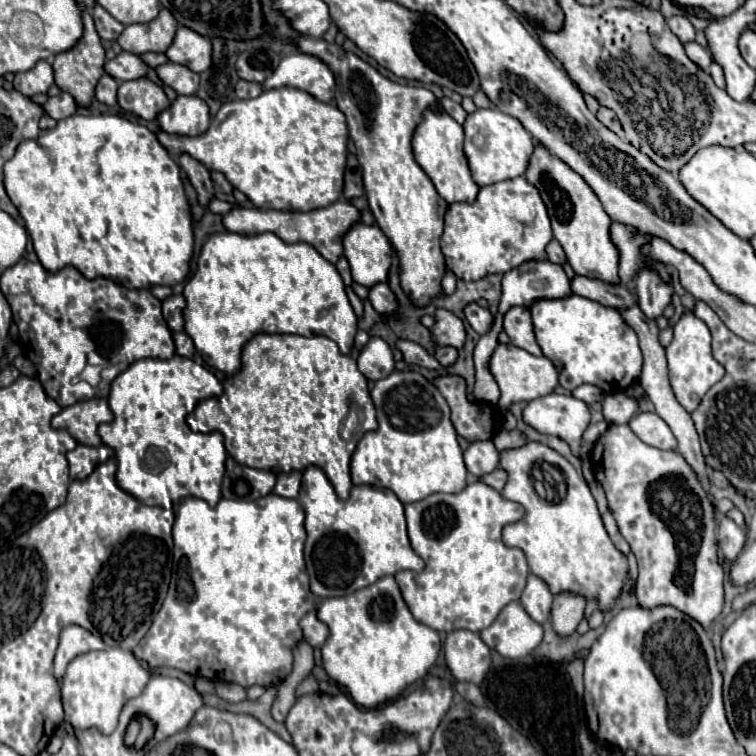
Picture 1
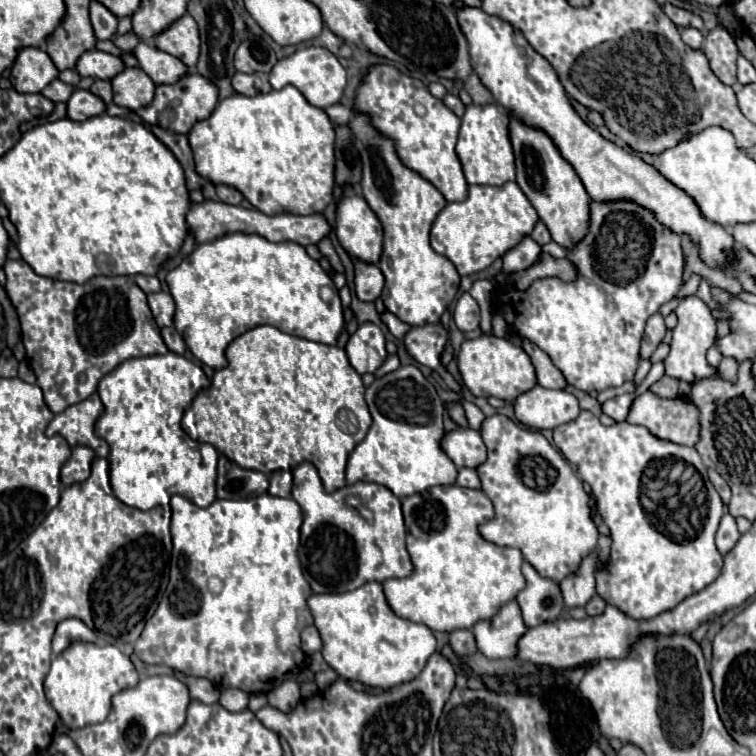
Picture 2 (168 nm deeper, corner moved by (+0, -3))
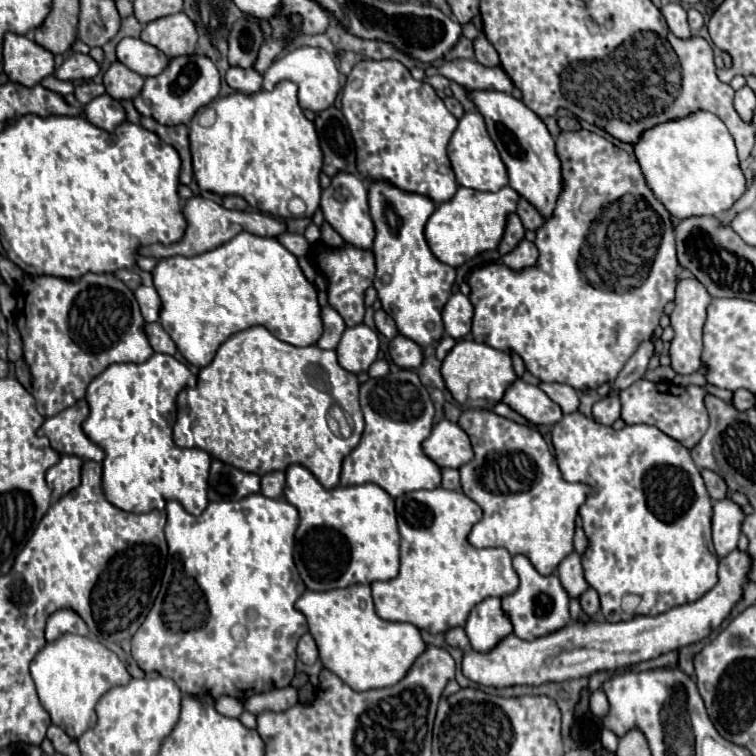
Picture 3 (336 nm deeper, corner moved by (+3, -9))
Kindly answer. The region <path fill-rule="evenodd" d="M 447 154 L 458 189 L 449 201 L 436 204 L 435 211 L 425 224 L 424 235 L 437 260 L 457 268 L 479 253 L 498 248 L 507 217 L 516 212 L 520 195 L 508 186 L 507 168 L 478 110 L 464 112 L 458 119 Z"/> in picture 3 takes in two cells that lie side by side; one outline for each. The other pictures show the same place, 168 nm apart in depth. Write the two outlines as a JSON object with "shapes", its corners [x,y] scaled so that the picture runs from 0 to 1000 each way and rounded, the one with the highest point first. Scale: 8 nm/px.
{"shapes":[[[[632,146],[614,148],[614,152],[606,157],[604,169],[594,185],[591,204],[606,246],[638,254],[655,254],[672,246],[671,222],[647,181],[642,159]]],[[[606,246],[604,254],[594,266],[577,270],[565,296],[562,296],[562,319],[578,344],[595,353],[608,353],[634,335],[659,328],[671,287],[683,280],[688,258],[675,246],[655,254],[638,254]]]]}

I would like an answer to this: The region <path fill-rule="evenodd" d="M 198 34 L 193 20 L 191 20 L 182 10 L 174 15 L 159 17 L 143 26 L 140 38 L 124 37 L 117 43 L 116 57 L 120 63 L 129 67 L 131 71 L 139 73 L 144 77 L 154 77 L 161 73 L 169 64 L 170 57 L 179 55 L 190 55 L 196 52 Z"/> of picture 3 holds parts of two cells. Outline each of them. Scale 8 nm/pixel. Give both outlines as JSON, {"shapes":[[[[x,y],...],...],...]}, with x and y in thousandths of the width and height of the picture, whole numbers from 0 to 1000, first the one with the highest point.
{"shapes":[[[[241,13],[190,33],[185,50],[224,77],[258,70],[262,57],[261,37]]],[[[164,49],[153,60],[153,75],[173,94],[190,102],[204,102],[224,85],[224,75],[198,57],[181,49]]]]}

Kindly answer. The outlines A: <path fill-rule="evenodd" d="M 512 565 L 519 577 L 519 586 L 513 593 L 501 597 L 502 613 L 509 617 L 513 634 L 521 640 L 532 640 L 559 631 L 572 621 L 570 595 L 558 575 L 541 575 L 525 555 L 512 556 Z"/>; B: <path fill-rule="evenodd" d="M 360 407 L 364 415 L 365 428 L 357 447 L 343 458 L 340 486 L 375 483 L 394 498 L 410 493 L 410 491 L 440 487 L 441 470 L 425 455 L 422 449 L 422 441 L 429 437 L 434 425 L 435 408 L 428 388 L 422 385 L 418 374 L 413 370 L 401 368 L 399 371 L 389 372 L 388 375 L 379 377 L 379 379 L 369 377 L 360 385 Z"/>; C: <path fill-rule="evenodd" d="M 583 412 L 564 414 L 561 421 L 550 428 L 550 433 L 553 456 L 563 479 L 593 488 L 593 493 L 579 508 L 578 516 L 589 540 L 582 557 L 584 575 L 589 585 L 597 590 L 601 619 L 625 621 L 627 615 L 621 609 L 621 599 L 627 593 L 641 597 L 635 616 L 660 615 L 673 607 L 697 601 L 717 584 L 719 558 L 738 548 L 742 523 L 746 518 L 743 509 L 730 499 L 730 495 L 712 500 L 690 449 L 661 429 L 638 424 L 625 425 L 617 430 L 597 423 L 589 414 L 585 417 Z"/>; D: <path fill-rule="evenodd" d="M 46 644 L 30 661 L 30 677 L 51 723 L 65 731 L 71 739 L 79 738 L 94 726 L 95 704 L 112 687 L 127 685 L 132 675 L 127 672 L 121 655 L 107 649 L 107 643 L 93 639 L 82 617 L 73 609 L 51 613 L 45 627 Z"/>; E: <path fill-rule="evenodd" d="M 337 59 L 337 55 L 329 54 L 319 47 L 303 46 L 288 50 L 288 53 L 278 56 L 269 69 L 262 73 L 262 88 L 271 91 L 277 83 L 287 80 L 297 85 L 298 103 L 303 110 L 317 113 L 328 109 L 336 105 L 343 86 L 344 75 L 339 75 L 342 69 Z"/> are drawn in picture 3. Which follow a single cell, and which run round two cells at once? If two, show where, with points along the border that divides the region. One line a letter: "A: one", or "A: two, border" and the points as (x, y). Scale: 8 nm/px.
A: one
B: one
C: two, border (712, 500), (710, 517), (711, 539), (714, 550), (719, 557)
D: two, border (90, 636), (65, 632), (46, 642)
E: one

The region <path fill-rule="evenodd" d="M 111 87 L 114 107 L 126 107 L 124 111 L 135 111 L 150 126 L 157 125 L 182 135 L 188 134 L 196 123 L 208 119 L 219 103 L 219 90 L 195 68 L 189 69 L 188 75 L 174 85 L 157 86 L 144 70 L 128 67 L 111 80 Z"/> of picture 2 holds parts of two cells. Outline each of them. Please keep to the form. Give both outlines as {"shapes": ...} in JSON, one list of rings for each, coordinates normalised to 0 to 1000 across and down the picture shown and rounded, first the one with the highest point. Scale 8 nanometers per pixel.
{"shapes":[[[[169,89],[147,106],[149,139],[167,142],[164,147],[184,147],[201,136],[206,111],[184,89]]],[[[250,91],[249,99],[243,99],[235,110],[230,112],[209,112],[201,136],[193,142],[187,142],[180,149],[197,163],[198,167],[208,165],[217,172],[233,177],[249,177],[249,175],[265,160],[275,157],[280,152],[288,131],[290,119],[282,114],[280,108],[267,102],[259,91]]]]}

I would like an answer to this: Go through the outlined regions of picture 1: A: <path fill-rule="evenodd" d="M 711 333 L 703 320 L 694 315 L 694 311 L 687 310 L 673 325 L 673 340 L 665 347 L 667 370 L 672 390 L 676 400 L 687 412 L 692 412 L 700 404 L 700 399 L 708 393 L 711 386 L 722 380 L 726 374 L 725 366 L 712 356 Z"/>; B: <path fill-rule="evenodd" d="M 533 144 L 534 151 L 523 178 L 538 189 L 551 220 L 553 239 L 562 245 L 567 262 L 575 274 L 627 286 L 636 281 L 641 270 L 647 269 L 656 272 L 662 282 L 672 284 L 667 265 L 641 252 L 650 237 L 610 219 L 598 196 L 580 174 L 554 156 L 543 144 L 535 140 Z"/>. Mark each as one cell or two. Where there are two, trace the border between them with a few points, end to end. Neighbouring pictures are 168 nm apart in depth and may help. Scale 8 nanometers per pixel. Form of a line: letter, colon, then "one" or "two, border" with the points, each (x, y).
A: one
B: two, border (613, 221), (609, 225), (609, 239), (618, 252), (617, 276), (620, 282)

